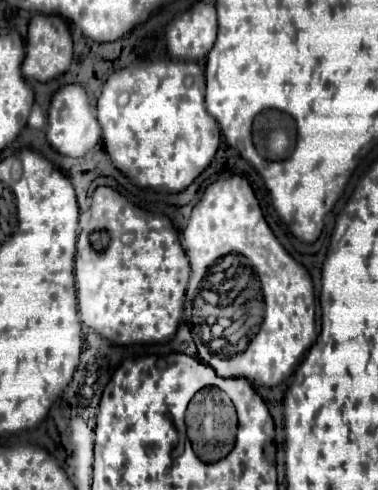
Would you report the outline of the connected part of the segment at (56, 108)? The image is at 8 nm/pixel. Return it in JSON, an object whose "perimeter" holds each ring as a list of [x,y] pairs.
{"perimeter":[[[72,82],[56,90],[48,110],[46,138],[52,144],[52,148],[56,148],[60,154],[66,154],[66,156],[84,156],[88,150],[92,150],[96,144],[102,142],[102,128],[90,104],[88,92],[80,82]]]}

